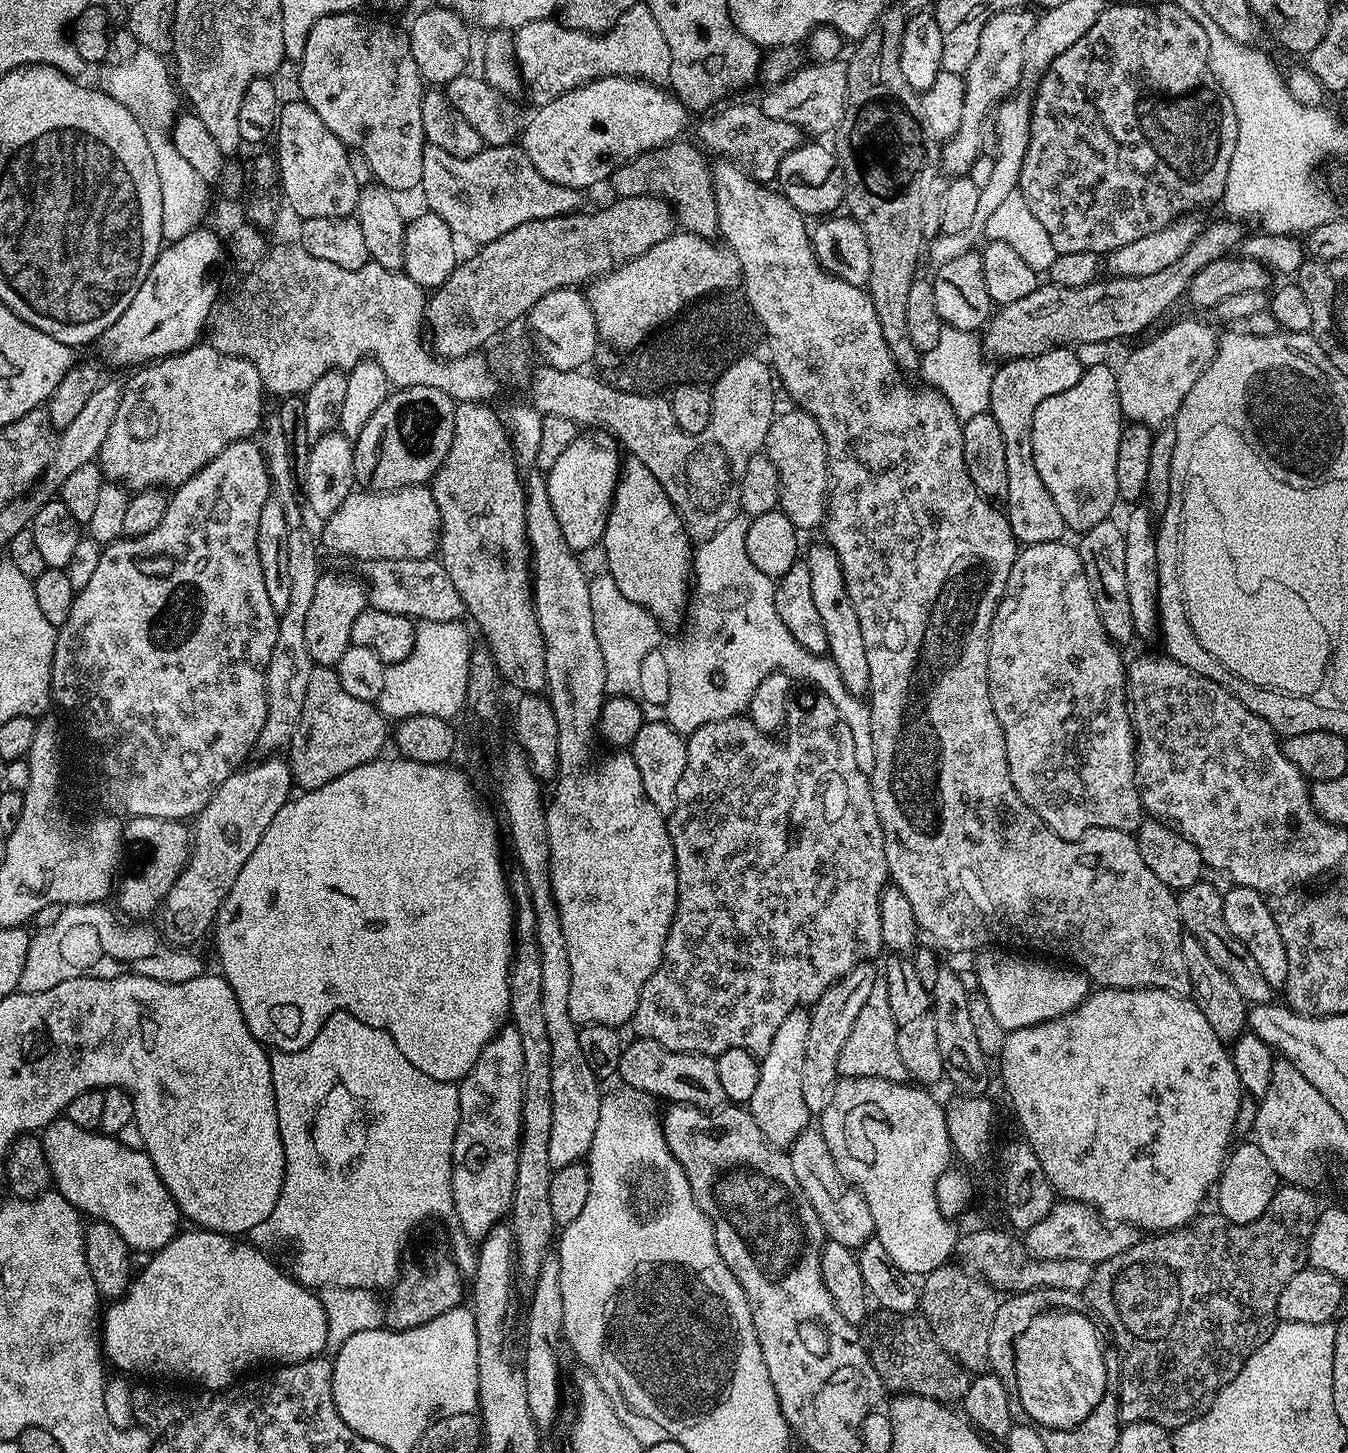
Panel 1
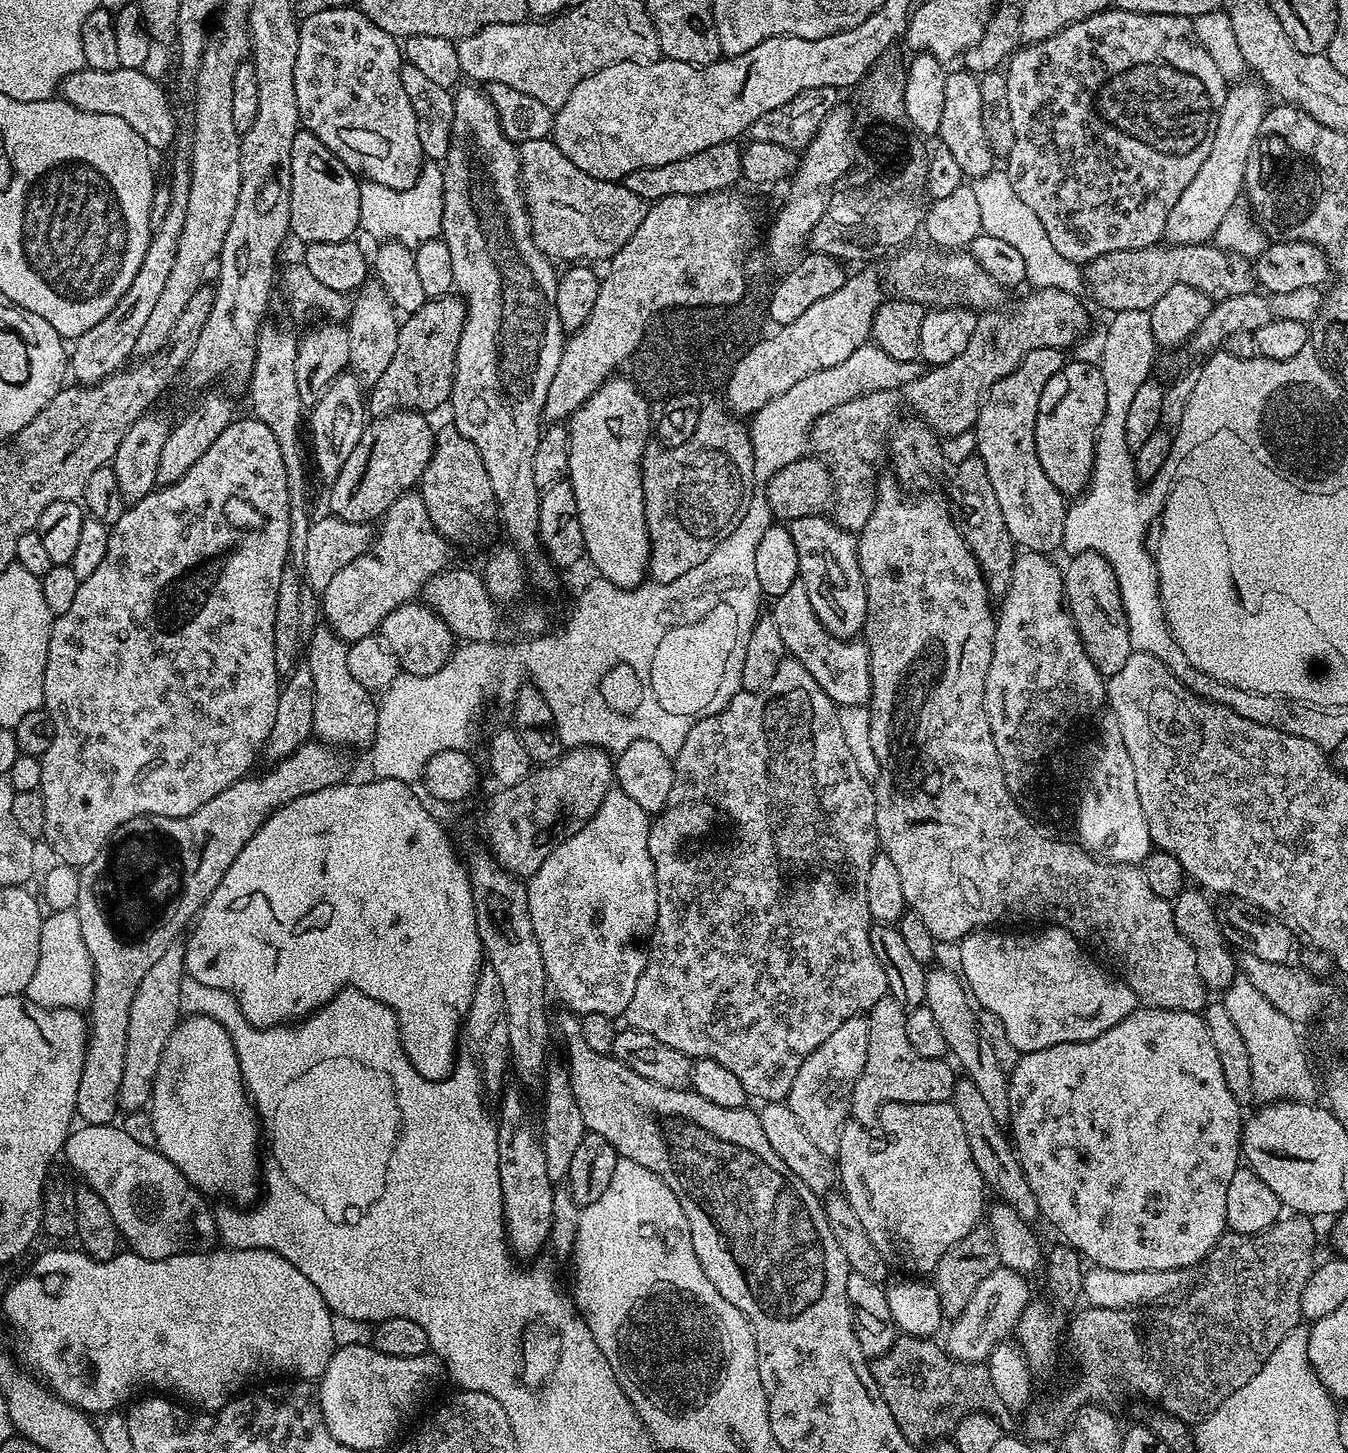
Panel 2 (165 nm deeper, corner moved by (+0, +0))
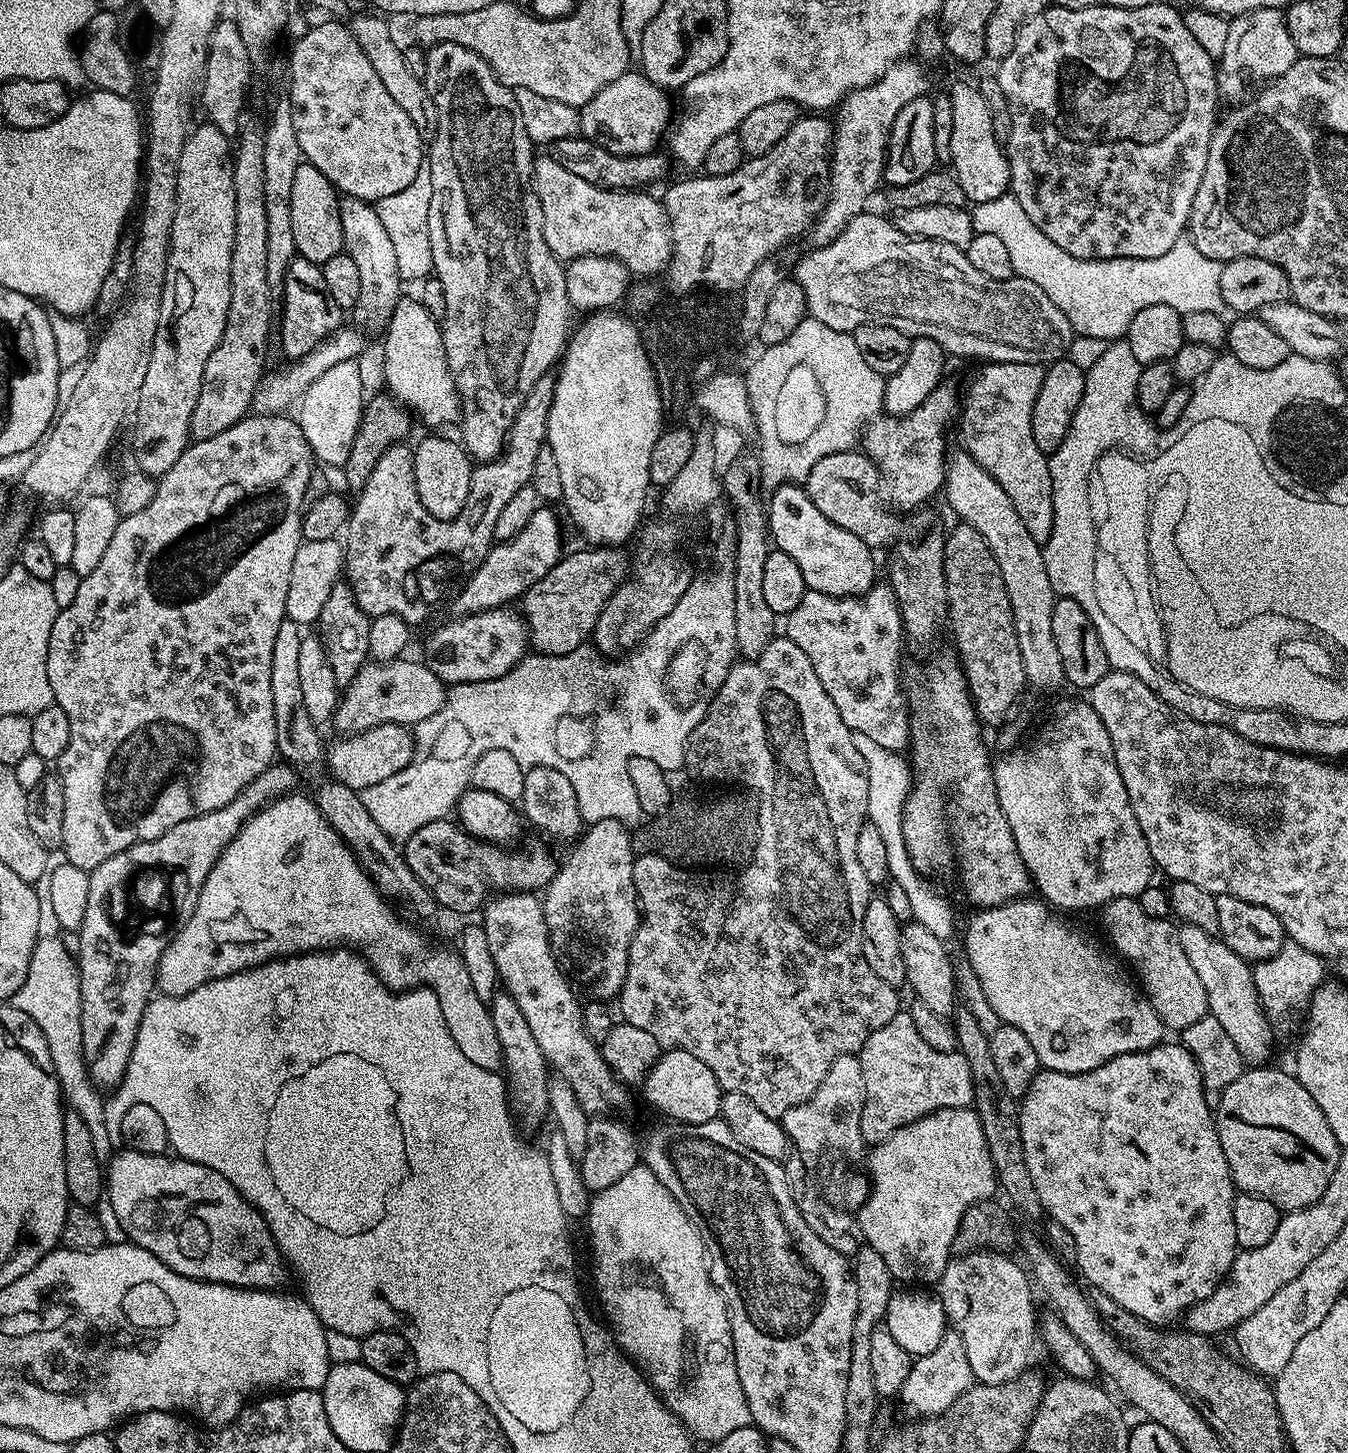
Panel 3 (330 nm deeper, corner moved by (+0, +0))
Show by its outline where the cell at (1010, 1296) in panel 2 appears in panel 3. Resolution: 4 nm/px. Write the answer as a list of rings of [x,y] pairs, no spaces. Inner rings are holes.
[[[948,1330],[934,1351],[925,1356],[913,1359],[910,1378],[902,1386],[898,1400],[904,1403],[904,1408],[912,1418],[927,1418],[941,1416],[963,1392],[968,1391],[974,1383],[970,1368],[970,1358],[966,1358],[966,1346],[962,1346],[962,1338],[955,1330]]]

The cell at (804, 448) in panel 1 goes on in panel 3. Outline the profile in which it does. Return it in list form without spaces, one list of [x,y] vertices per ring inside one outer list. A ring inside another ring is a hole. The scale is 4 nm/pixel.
[[[948,382],[941,383],[939,388],[935,388],[909,416],[889,416],[881,414],[871,421],[862,432],[862,451],[864,455],[871,458],[876,463],[883,483],[886,485],[886,496],[889,501],[893,500],[900,508],[912,508],[924,506],[932,495],[939,493],[944,486],[944,473],[946,471],[946,455],[944,456],[944,431],[948,428],[948,423],[955,421],[962,411],[962,400]]]

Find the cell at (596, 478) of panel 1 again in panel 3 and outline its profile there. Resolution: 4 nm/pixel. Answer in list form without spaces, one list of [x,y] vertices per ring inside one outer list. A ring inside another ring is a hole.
[[[551,507],[539,508],[522,534],[512,540],[493,543],[484,561],[469,575],[472,577],[469,578],[468,585],[457,594],[456,601],[452,604],[456,611],[453,613],[457,617],[511,605],[511,600],[519,601],[530,590],[530,586],[534,586],[534,582],[546,578],[546,574],[554,570],[565,548],[564,540],[560,537],[560,520],[548,508]]]

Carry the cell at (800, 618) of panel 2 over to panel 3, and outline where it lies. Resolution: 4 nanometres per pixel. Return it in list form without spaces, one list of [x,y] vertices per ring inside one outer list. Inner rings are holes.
[[[877,582],[862,598],[806,590],[802,594],[802,602],[798,602],[798,606],[788,613],[786,623],[788,639],[806,653],[806,658],[810,658],[810,666],[814,666],[814,674],[818,674],[822,690],[830,694],[830,702],[838,706],[838,714],[842,714],[842,722],[846,722],[849,730],[878,742],[878,746],[886,750],[903,753],[910,744],[908,702],[902,691],[902,676],[900,680],[900,651],[906,645],[906,637],[892,585]]]

